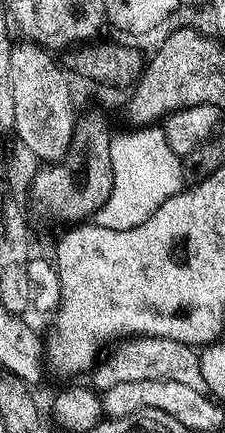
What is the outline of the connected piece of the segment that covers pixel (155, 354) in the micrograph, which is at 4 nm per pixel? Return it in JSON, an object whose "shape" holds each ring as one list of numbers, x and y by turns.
{"shape":[[131,336,119,339,114,346,114,353,93,369,93,383,99,389,105,390,122,382,180,382,180,386,205,389,198,365,199,353,191,345,159,336]]}

